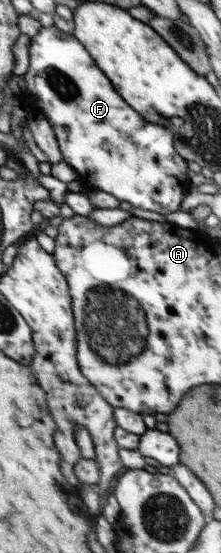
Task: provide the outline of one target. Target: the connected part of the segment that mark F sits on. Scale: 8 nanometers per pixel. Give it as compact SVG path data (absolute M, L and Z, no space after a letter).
M54 25L41 26L38 31L39 34L30 44L28 71L23 74L26 82L25 95L32 108L44 114L52 124L63 160L79 173L82 180L79 191L88 193L93 188L103 190L120 201L130 202L133 207L150 210L158 218L179 210L190 184L186 178L185 157L176 149L176 134L182 126L182 119L174 117L170 119L170 125L148 122L141 113L118 96L110 80L102 74L100 68L96 68L86 47L76 37L62 32Z

